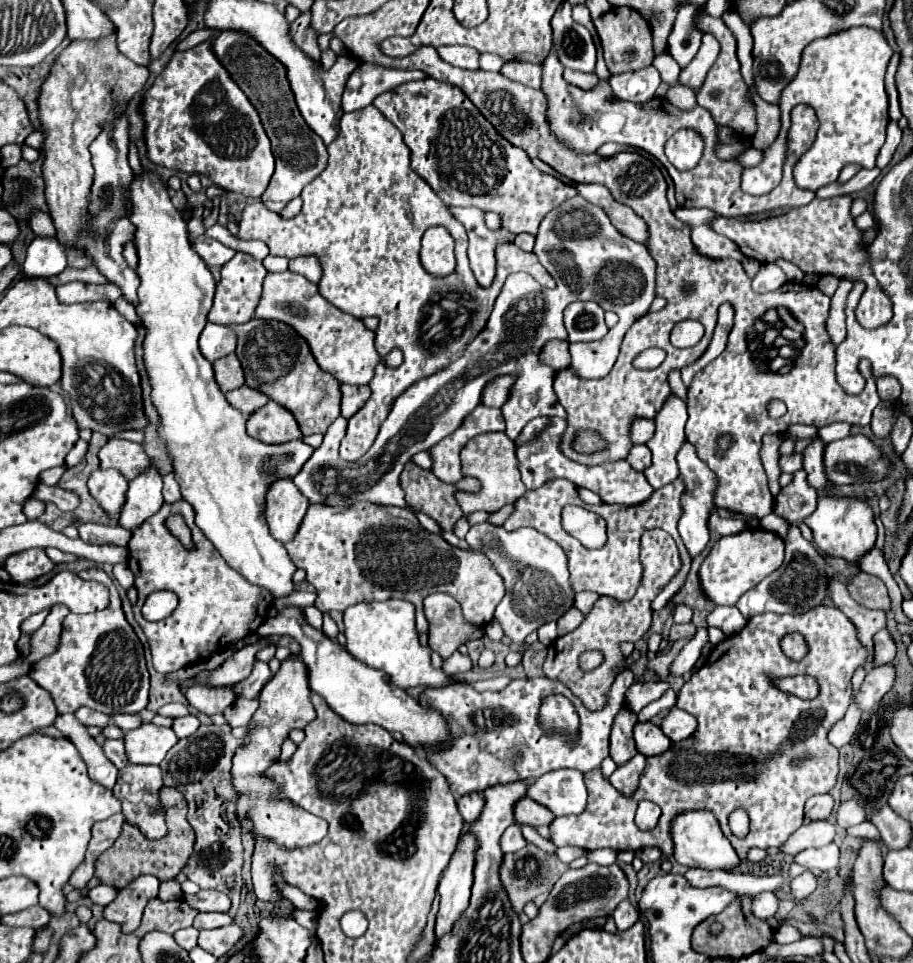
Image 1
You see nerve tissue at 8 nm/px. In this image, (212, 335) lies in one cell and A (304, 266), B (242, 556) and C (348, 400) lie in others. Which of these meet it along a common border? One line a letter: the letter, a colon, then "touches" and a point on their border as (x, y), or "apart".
A: apart
B: touches (199, 346)
C: apart

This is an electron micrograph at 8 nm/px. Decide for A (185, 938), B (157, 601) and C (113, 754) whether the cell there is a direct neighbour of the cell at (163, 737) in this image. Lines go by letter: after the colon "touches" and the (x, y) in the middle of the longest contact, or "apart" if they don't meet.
A: apart
B: apart
C: touches (124, 750)

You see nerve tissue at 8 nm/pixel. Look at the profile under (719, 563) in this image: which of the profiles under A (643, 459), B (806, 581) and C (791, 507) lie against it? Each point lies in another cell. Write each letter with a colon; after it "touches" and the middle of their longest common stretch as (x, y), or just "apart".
A: apart
B: touches (767, 576)
C: apart

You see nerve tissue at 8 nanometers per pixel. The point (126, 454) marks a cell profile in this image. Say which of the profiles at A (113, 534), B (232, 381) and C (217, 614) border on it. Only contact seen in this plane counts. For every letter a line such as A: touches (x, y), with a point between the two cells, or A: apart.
A: apart
B: apart
C: apart

